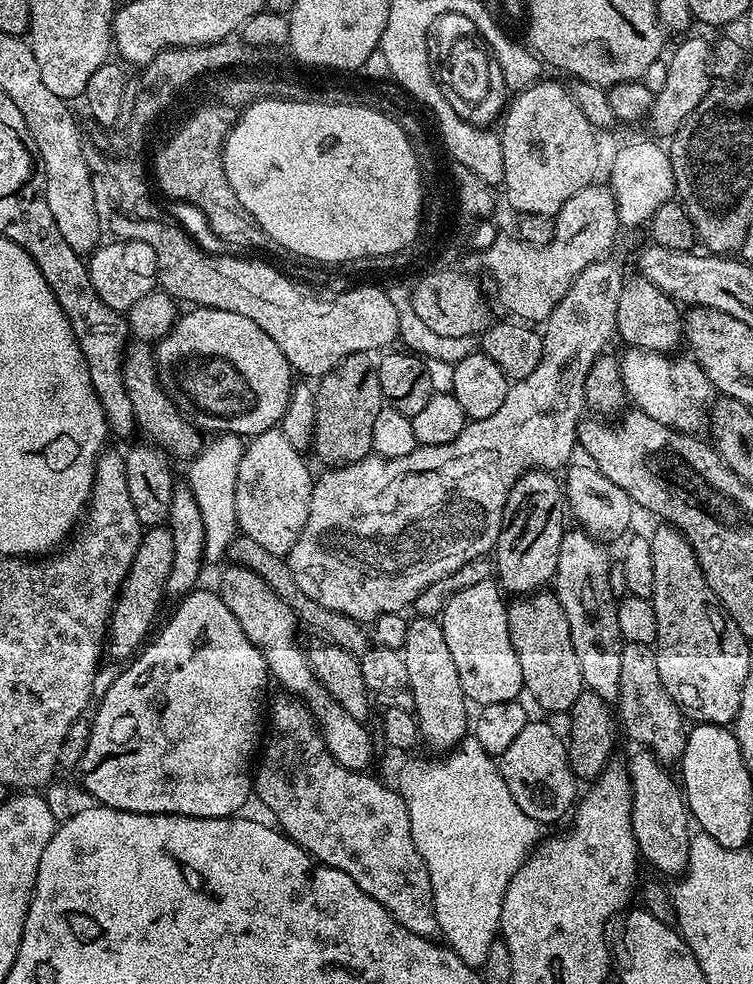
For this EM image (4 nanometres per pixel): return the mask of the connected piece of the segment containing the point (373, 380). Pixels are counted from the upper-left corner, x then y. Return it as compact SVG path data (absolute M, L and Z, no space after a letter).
M380 352L350 354L337 368L319 377L314 388L318 414L311 451L316 452L324 466L353 464L372 452L374 418L378 418L378 410L386 404L382 382L378 382L380 358Z

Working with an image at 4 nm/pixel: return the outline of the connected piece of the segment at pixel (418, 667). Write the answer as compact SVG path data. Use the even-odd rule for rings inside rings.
M416 616L408 620L406 642L402 657L409 674L409 688L413 692L413 709L420 724L421 737L432 748L451 750L470 732L470 701L464 695L462 682L458 682L458 670L454 667L454 657L446 646L446 634L439 619L431 616Z

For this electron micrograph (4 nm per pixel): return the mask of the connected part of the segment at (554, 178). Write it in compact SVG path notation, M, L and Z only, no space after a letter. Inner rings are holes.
M544 78L515 93L503 113L503 120L504 129L498 132L504 159L502 188L508 191L508 204L516 214L542 214L555 218L569 198L574 198L578 190L597 179L596 171L600 168L600 152L596 149L597 129L592 127L586 114L582 114L575 95L569 89L567 92L558 81Z

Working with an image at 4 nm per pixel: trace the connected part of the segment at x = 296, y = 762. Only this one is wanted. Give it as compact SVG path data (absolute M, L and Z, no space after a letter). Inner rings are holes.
M280 694L276 701L270 704L270 728L272 724L272 733L267 733L266 739L262 744L262 755L258 760L258 767L254 772L254 792L260 800L276 815L275 823L278 825L279 831L291 838L295 844L303 848L309 856L315 858L319 863L330 866L334 870L342 870L342 874L350 874L350 878L354 878L354 882L358 886L358 890L362 890L366 894L370 894L370 898L374 898L374 902L378 902L389 914L394 918L394 922L398 922L398 926L402 926L406 930L410 930L410 934L418 934L422 938L431 940L441 935L438 924L438 918L435 917L434 893L431 890L430 873L426 868L426 862L418 852L418 847L414 844L414 837L411 833L410 810L407 808L406 802L400 797L397 789L390 786L387 788L380 780L368 776L367 771L355 772L346 766L342 766L330 754L330 750L326 746L320 729L308 707L303 700L291 695Z

